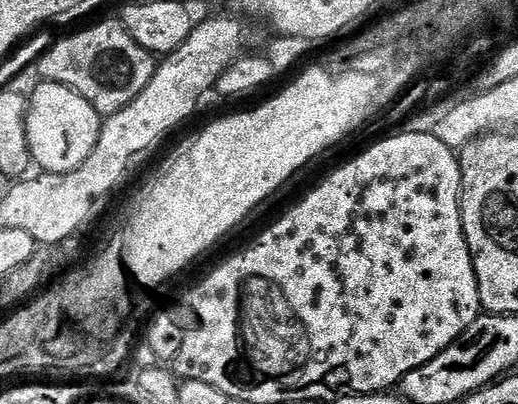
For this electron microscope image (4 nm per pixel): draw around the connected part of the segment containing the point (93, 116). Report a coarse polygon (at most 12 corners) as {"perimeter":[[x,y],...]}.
{"perimeter":[[41,81],[28,94],[29,156],[75,171],[103,120],[83,95]]}

